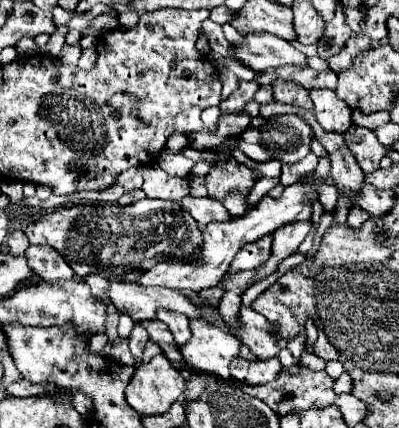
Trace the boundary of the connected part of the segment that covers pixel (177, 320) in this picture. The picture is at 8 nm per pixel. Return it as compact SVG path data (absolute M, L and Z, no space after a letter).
M159 308L157 310L157 318L167 324L167 328L171 330L171 334L175 336L177 344L185 344L191 336L191 330L189 330L189 318L183 316L181 312L173 312L173 310L165 310L165 308Z

